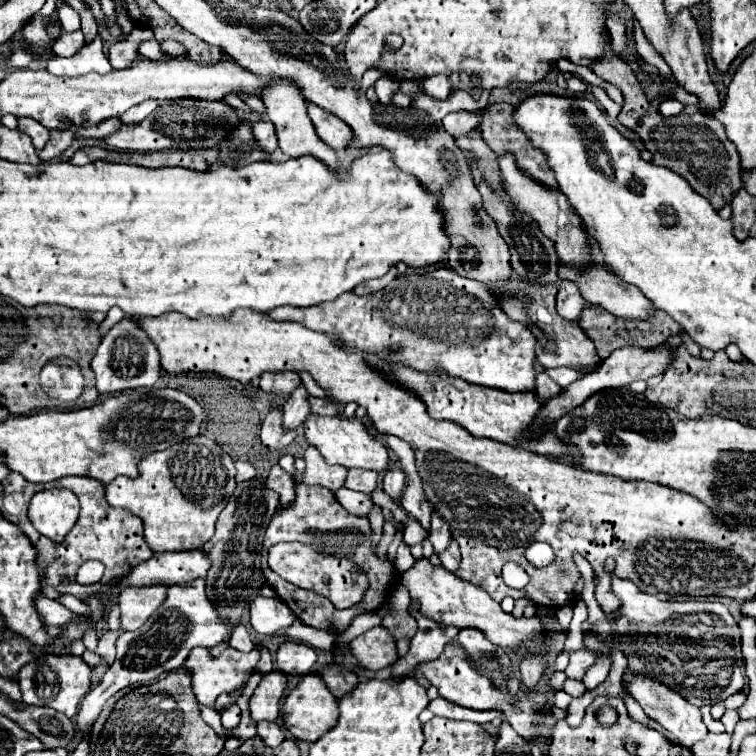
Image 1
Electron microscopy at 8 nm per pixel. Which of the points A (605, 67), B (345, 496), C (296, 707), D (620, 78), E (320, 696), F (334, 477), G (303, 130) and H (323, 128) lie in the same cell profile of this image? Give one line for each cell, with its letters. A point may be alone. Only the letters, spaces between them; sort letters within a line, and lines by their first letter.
A D
B
C E
F
G
H

